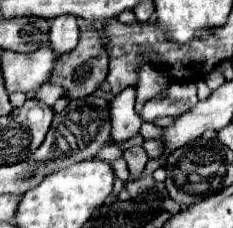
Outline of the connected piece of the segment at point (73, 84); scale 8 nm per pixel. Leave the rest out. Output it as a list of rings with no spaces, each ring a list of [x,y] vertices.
[[[86,30],[80,34],[78,46],[56,60],[48,82],[64,84],[64,98],[68,100],[90,96],[106,80],[108,60],[100,34]]]

